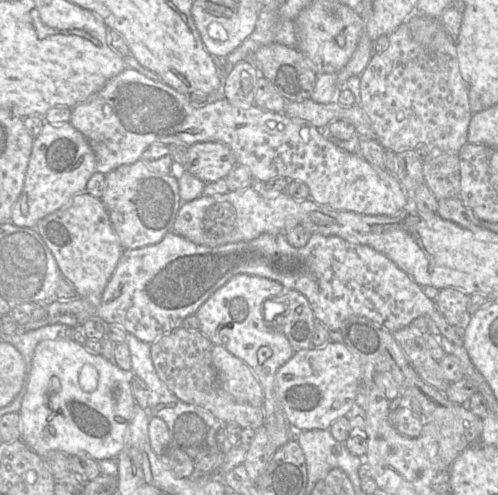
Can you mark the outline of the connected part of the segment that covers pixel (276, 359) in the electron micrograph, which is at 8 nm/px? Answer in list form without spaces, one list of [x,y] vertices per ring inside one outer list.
[[[238,274],[217,289],[195,313],[200,323],[199,330],[212,344],[224,347],[228,352],[244,361],[255,374],[263,391],[263,425],[277,449],[291,439],[296,439],[294,435],[297,436],[305,431],[291,427],[275,391],[277,371],[291,359],[295,352],[286,336],[272,321],[276,312],[272,312],[270,309],[270,313],[264,315],[263,309],[265,310],[268,303],[276,304],[276,300],[270,297],[280,295],[283,292],[283,285],[275,280]]]

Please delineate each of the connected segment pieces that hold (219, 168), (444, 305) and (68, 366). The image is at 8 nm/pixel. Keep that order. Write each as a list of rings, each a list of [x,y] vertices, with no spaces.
[[[199,142],[187,150],[183,168],[205,183],[225,179],[237,164],[231,149],[221,142]]]
[[[458,288],[440,289],[435,304],[446,321],[453,327],[466,328],[471,315],[467,312],[470,296]]]
[[[59,336],[55,340],[43,340],[35,348],[27,390],[19,411],[21,440],[41,457],[58,450],[69,456],[87,454],[96,461],[116,458],[124,447],[135,404],[129,373],[115,363],[101,354],[91,354],[84,345],[72,339]]]

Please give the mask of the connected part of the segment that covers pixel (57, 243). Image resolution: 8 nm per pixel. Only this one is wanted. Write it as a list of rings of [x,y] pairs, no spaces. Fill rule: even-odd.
[[[86,192],[78,193],[65,207],[41,219],[35,229],[53,254],[63,277],[74,286],[78,298],[101,297],[124,251],[101,199]]]

